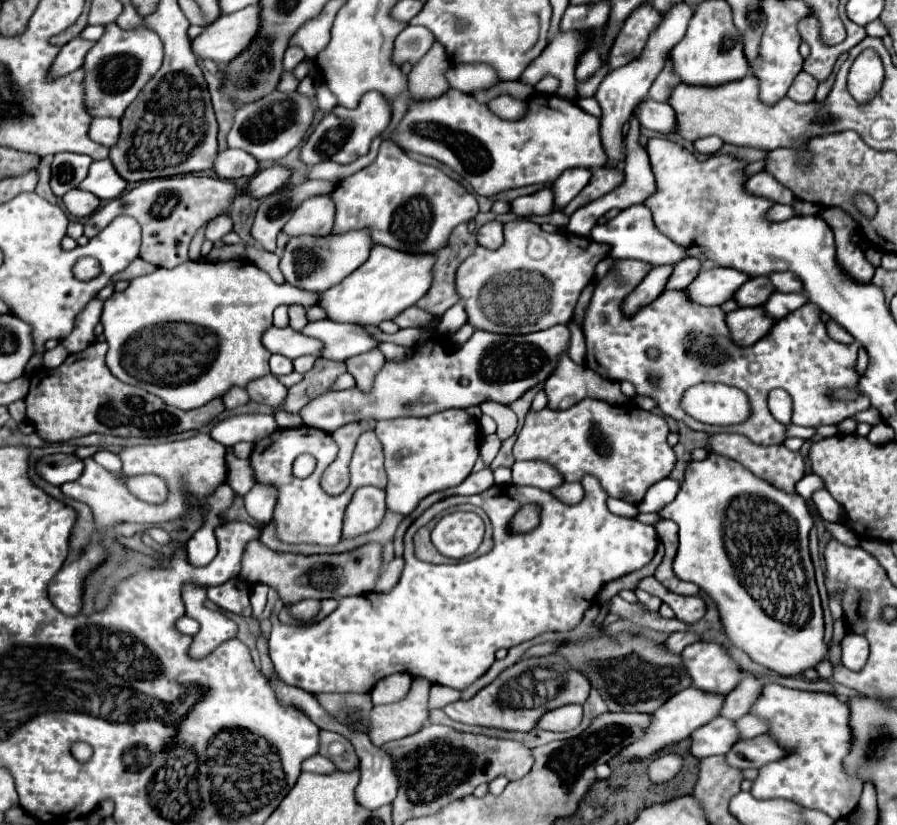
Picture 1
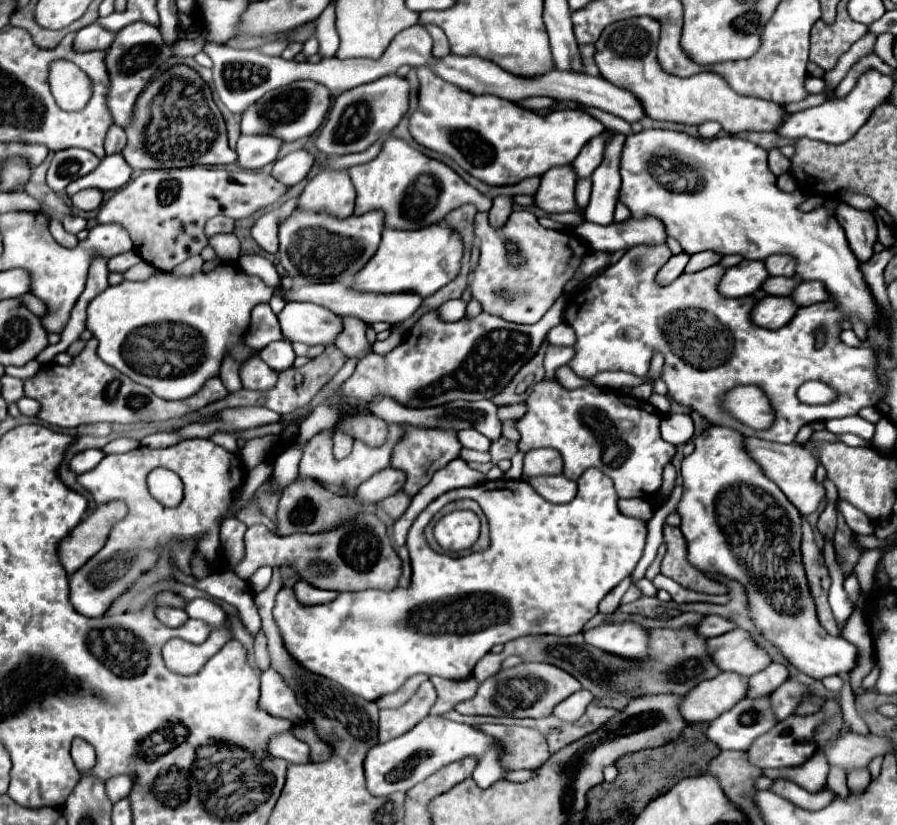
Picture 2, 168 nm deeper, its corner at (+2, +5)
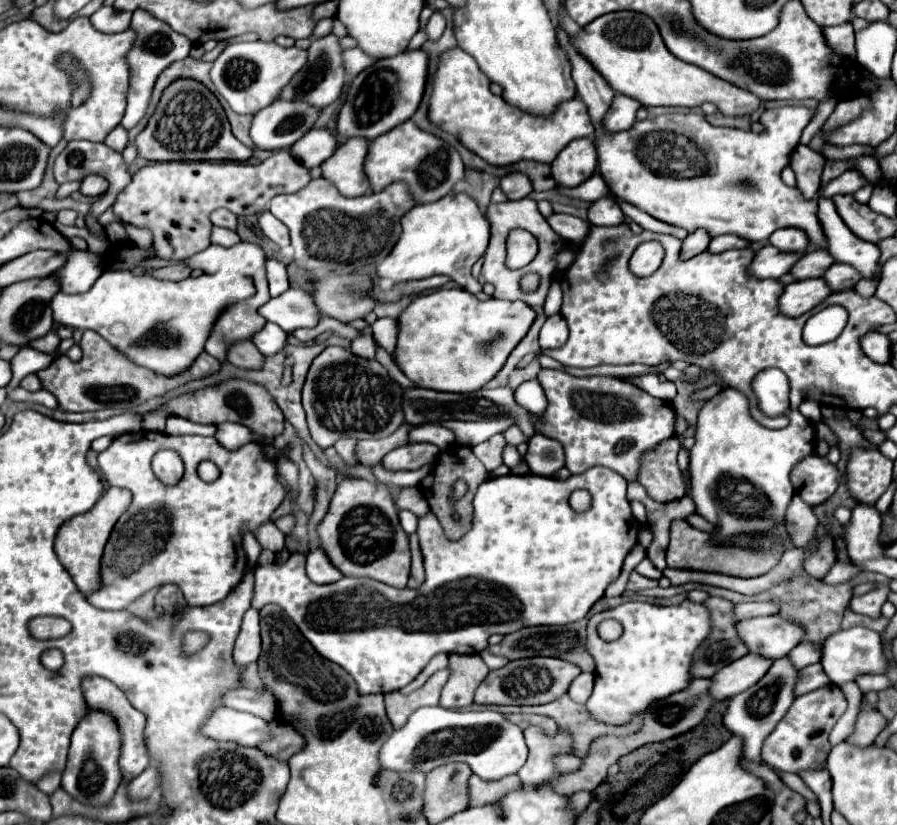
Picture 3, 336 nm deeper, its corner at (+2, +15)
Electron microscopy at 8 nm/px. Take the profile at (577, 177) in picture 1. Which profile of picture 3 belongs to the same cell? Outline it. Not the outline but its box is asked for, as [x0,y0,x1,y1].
[603,94,641,132]

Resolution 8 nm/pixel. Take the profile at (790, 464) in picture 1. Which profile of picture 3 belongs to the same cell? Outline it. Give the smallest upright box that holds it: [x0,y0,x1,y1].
[791,454,841,506]

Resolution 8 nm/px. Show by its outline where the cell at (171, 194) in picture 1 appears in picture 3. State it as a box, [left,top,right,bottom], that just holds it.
[113,148,309,260]

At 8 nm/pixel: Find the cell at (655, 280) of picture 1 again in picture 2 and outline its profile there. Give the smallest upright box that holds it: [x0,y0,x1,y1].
[657,254,689,284]

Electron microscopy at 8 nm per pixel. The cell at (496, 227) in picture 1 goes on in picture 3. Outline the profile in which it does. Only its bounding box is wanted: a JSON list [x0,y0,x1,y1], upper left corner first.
[501,172,533,200]

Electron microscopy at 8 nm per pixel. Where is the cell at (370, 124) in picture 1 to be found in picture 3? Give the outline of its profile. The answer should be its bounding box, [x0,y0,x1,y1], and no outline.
[337,50,429,140]

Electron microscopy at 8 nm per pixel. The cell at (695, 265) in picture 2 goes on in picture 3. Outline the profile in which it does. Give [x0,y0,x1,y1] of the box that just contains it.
[709,236,749,252]

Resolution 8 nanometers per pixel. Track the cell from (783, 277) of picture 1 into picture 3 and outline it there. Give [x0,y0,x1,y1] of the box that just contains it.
[769,228,809,252]

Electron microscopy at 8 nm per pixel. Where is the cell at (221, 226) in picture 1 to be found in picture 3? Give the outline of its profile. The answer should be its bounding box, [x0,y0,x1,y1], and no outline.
[211,208,237,230]

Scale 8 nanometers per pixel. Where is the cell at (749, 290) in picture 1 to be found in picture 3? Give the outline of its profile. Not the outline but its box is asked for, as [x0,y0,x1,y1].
[791,248,833,280]

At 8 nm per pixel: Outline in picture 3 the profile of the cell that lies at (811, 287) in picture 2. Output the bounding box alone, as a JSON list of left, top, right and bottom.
[825,262,861,292]

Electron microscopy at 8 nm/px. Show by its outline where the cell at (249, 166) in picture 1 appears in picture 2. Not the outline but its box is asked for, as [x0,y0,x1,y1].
[235,136,281,170]

